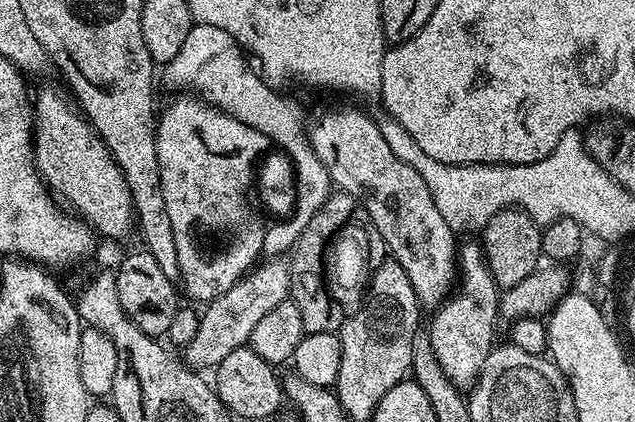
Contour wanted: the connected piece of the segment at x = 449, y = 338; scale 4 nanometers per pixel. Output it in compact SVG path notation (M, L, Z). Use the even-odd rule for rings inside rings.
M478 241L467 242L457 250L457 285L447 295L431 318L429 337L433 356L445 371L445 376L457 387L467 392L479 381L479 374L485 369L485 360L496 345L495 324L501 320L499 299L501 287L489 273L489 264Z

